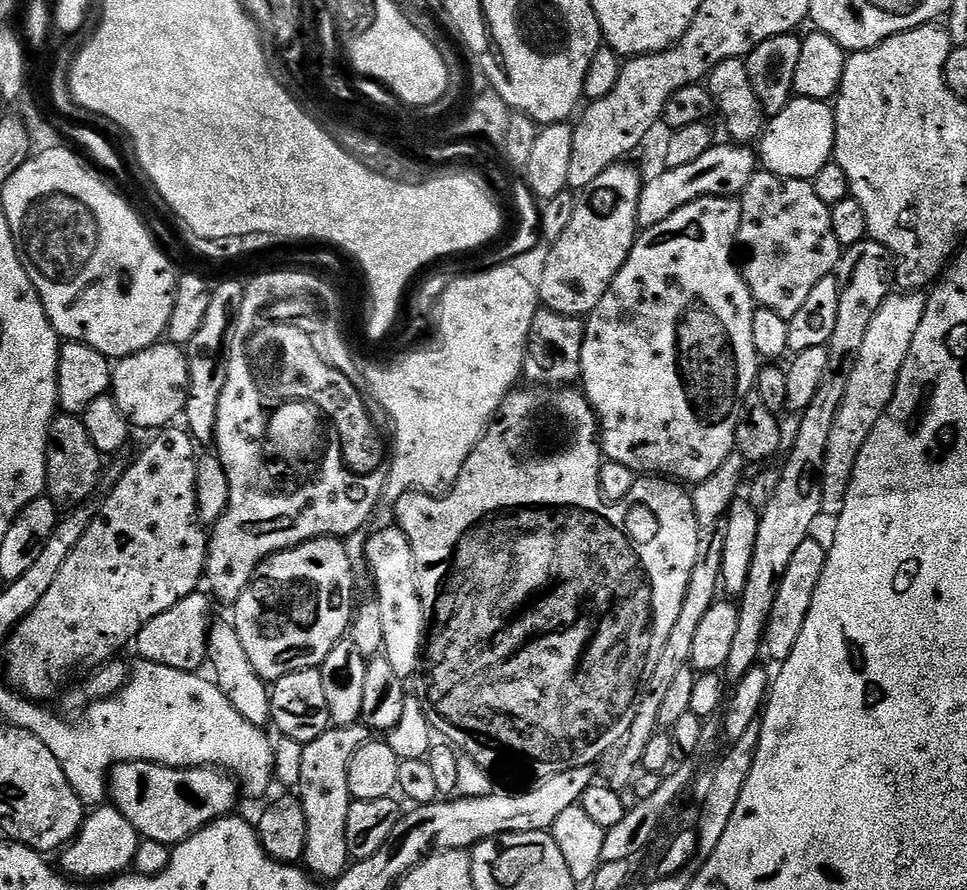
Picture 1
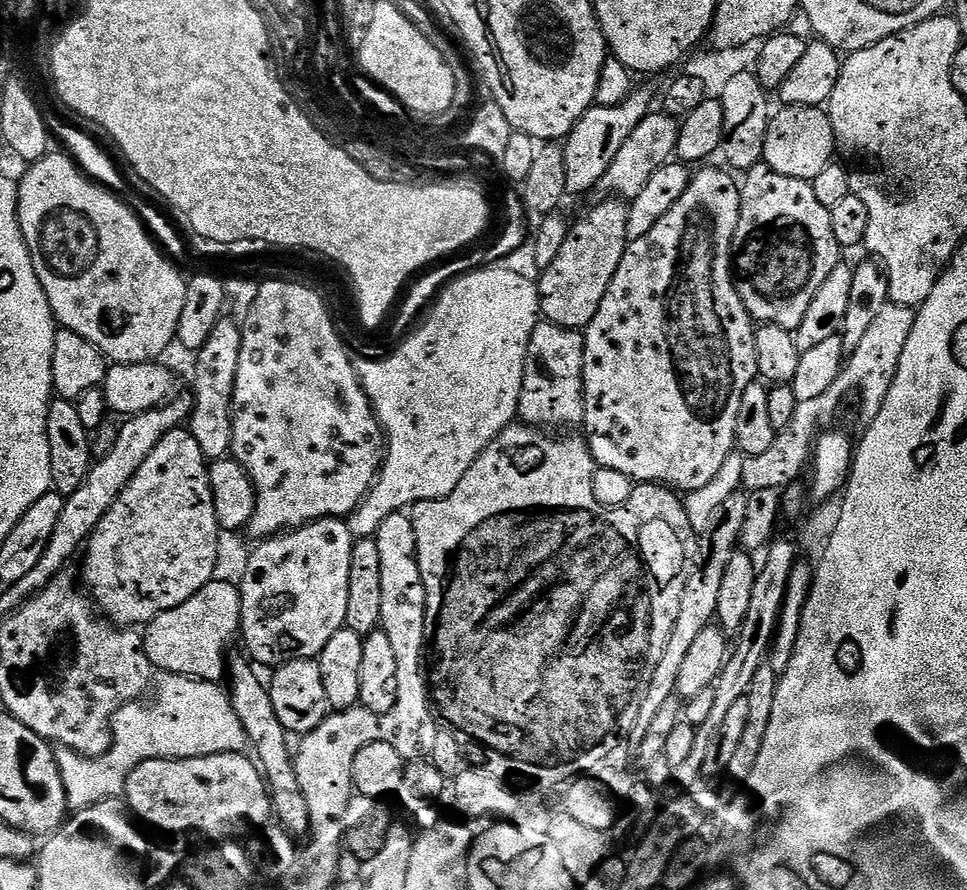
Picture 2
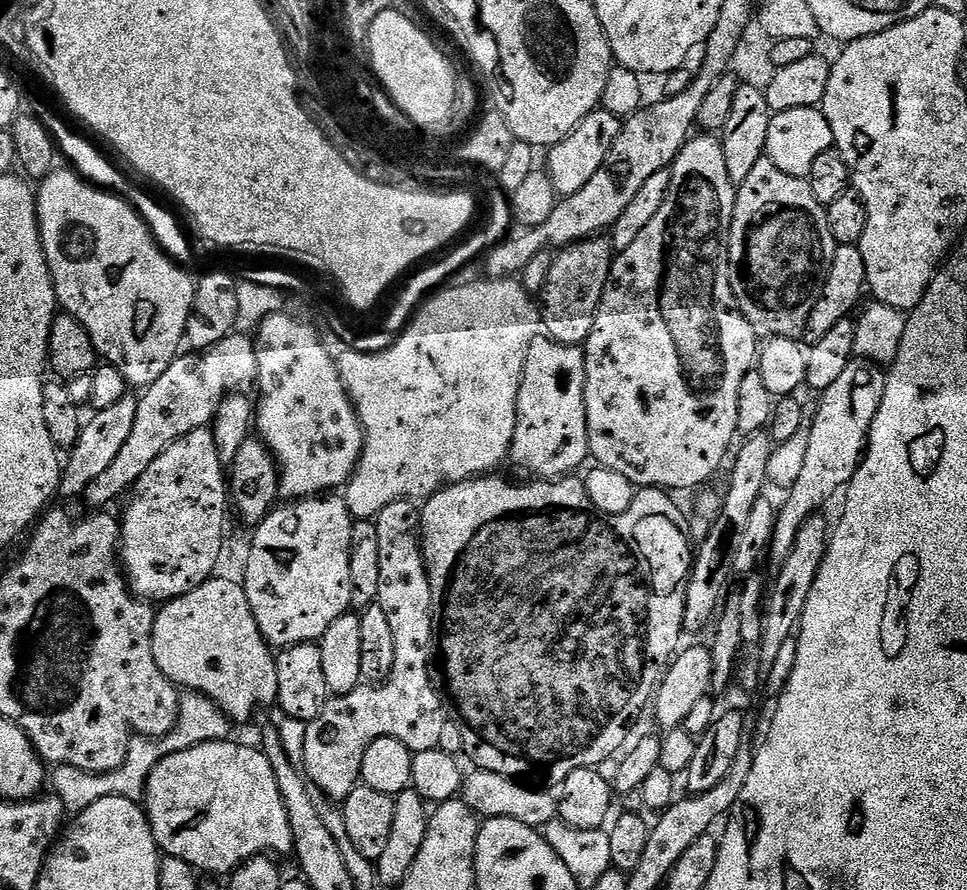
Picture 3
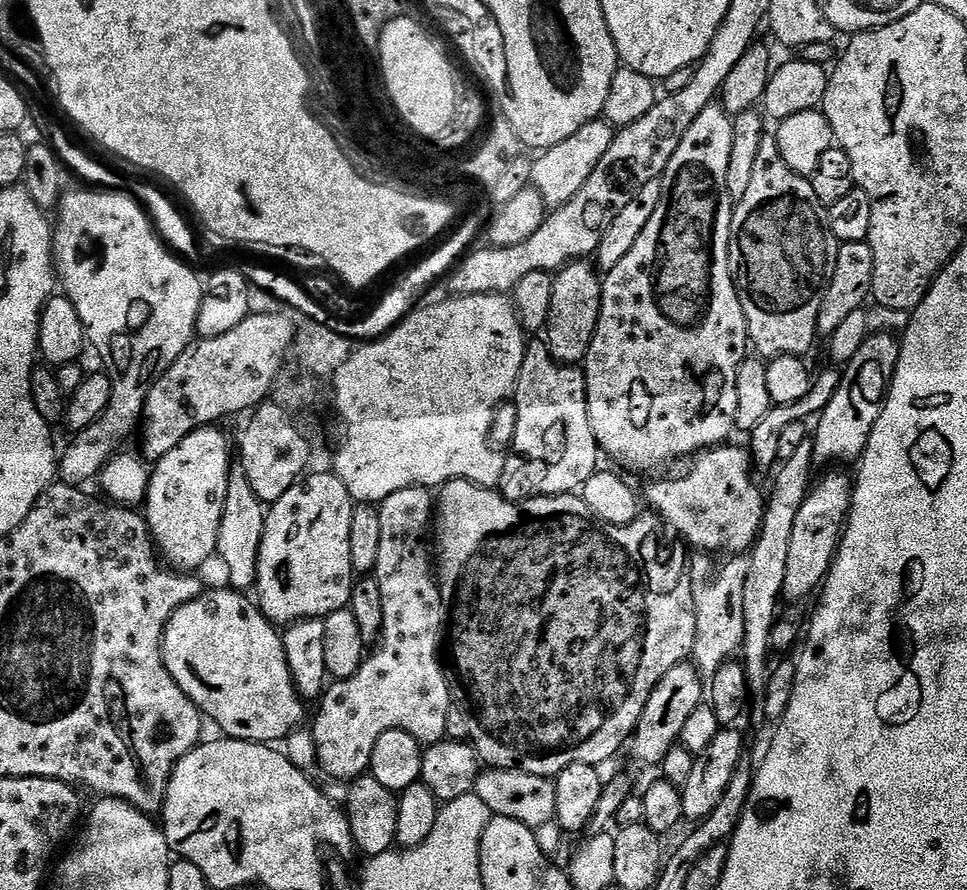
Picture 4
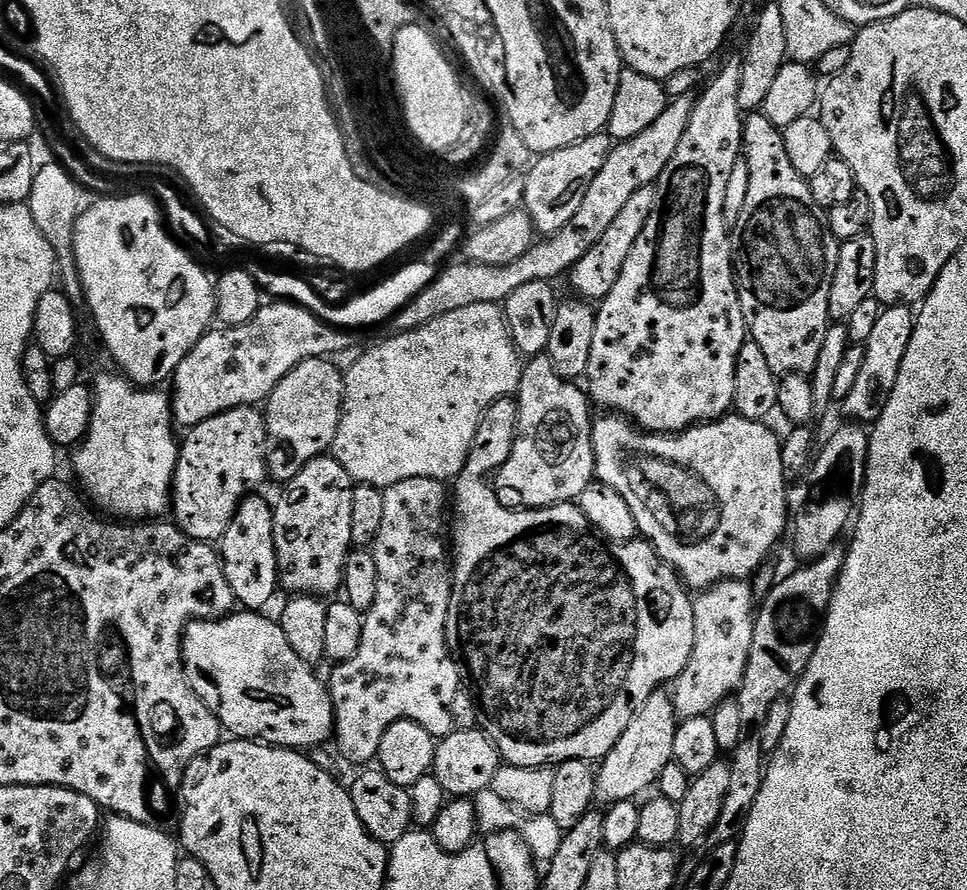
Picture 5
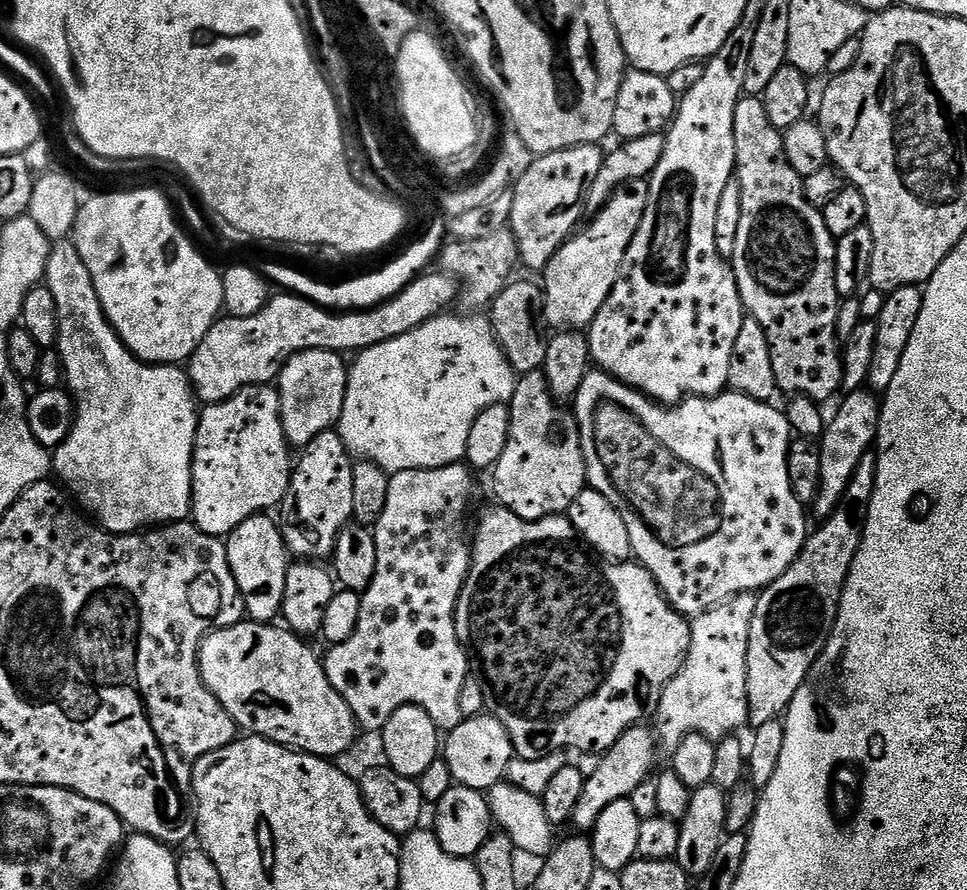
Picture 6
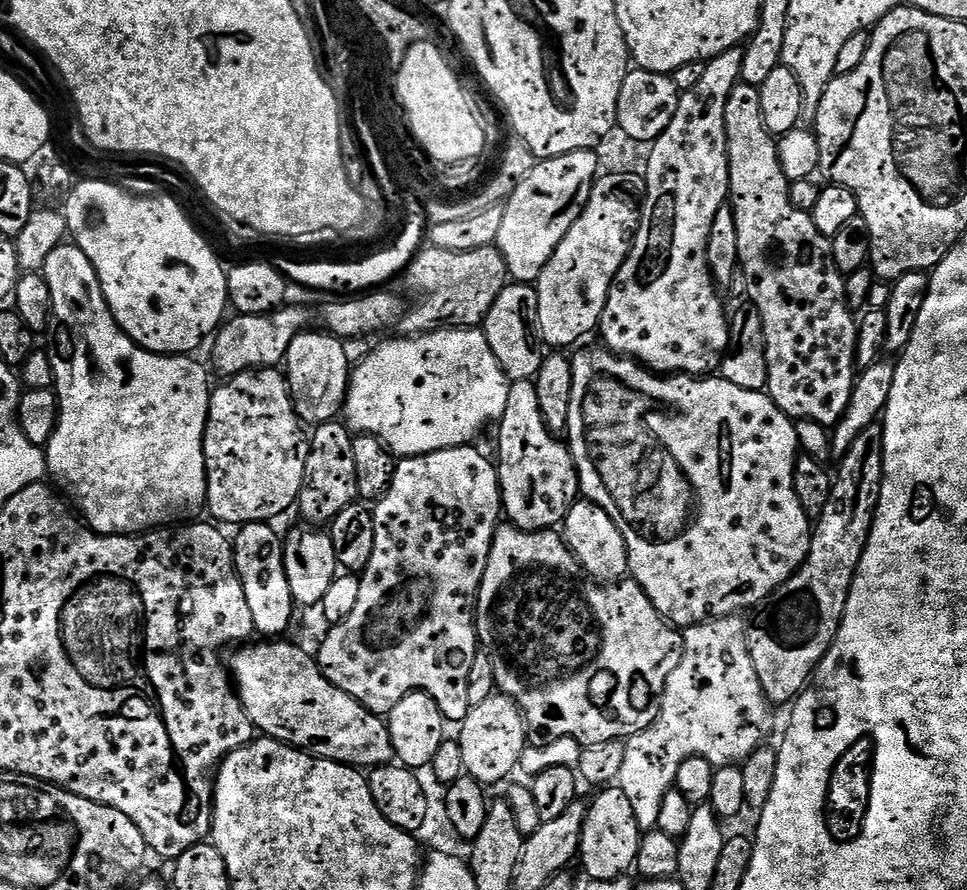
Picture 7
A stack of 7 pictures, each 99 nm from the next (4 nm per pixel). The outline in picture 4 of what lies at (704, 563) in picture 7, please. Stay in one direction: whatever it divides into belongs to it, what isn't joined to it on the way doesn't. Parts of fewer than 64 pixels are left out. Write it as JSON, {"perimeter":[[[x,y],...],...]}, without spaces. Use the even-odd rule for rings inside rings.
{"perimeter":[[[717,446],[707,449],[691,461],[685,476],[668,480],[655,511],[688,544],[704,552],[747,553],[756,543],[763,524],[765,493],[752,481],[754,463],[742,447]]]}

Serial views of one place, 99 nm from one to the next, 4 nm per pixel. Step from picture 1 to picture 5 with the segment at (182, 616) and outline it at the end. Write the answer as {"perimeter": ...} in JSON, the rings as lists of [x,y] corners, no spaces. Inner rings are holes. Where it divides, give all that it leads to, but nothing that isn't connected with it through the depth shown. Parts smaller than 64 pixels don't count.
{"perimeter":[[[236,610],[219,618],[193,619],[192,623],[187,624],[184,628],[182,651],[184,653],[184,673],[194,690],[194,694],[198,694],[198,698],[202,698],[202,702],[206,702],[208,709],[218,717],[220,727],[225,733],[241,740],[254,740],[271,744],[277,748],[291,748],[293,750],[312,750],[308,748],[316,748],[319,744],[324,744],[327,740],[329,743],[333,739],[336,719],[334,718],[332,699],[328,693],[327,683],[316,677],[317,669],[313,665],[307,664],[305,660],[298,658],[298,654],[294,654],[290,642],[286,642],[286,634],[282,634],[282,626],[275,619],[267,620],[264,614],[259,611],[247,610]]]}

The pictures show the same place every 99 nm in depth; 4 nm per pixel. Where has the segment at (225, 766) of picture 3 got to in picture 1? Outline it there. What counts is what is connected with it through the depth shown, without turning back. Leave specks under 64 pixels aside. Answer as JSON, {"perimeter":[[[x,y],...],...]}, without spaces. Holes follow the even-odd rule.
{"perimeter":[[[145,760],[118,764],[110,773],[110,800],[145,840],[181,844],[198,830],[233,811],[238,784],[219,768],[171,768]]]}

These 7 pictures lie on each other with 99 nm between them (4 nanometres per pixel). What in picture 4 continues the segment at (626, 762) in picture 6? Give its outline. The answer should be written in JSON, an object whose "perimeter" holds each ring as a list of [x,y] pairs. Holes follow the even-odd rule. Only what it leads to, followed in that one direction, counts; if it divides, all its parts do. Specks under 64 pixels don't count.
{"perimeter":[[[685,662],[674,666],[654,686],[646,706],[642,710],[640,720],[630,737],[630,749],[636,760],[644,764],[663,765],[666,754],[677,747],[682,726],[686,726],[686,718],[694,714],[694,710],[706,696],[706,684],[699,671],[691,663]]]}

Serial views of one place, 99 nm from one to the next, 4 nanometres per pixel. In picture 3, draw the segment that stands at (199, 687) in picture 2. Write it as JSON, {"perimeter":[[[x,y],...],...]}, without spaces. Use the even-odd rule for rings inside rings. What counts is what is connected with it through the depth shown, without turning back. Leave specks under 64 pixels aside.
{"perimeter":[[[199,694],[181,695],[180,713],[176,719],[176,725],[161,740],[145,738],[139,734],[133,735],[132,741],[128,744],[128,753],[122,766],[118,766],[118,770],[113,772],[87,772],[86,770],[78,770],[69,764],[53,767],[50,772],[51,791],[62,802],[65,813],[68,814],[79,814],[87,807],[93,806],[94,802],[111,796],[137,802],[143,801],[144,785],[147,784],[148,776],[154,770],[154,766],[160,761],[162,753],[169,756],[206,742],[227,740],[230,736],[228,727],[230,727],[228,715],[213,700]]]}

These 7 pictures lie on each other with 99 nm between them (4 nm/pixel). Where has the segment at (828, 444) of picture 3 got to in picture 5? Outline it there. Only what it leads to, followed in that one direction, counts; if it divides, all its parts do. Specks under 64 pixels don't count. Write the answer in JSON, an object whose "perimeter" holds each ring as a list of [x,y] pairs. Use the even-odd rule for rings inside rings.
{"perimeter":[[[894,304],[881,311],[878,322],[874,322],[874,330],[863,345],[864,357],[859,367],[858,378],[854,381],[847,397],[842,401],[845,417],[856,422],[875,422],[880,417],[890,394],[894,390],[894,382],[898,378],[898,370],[902,358],[906,358],[906,346],[910,346],[910,334],[914,334],[916,317],[913,309],[907,304]]]}

